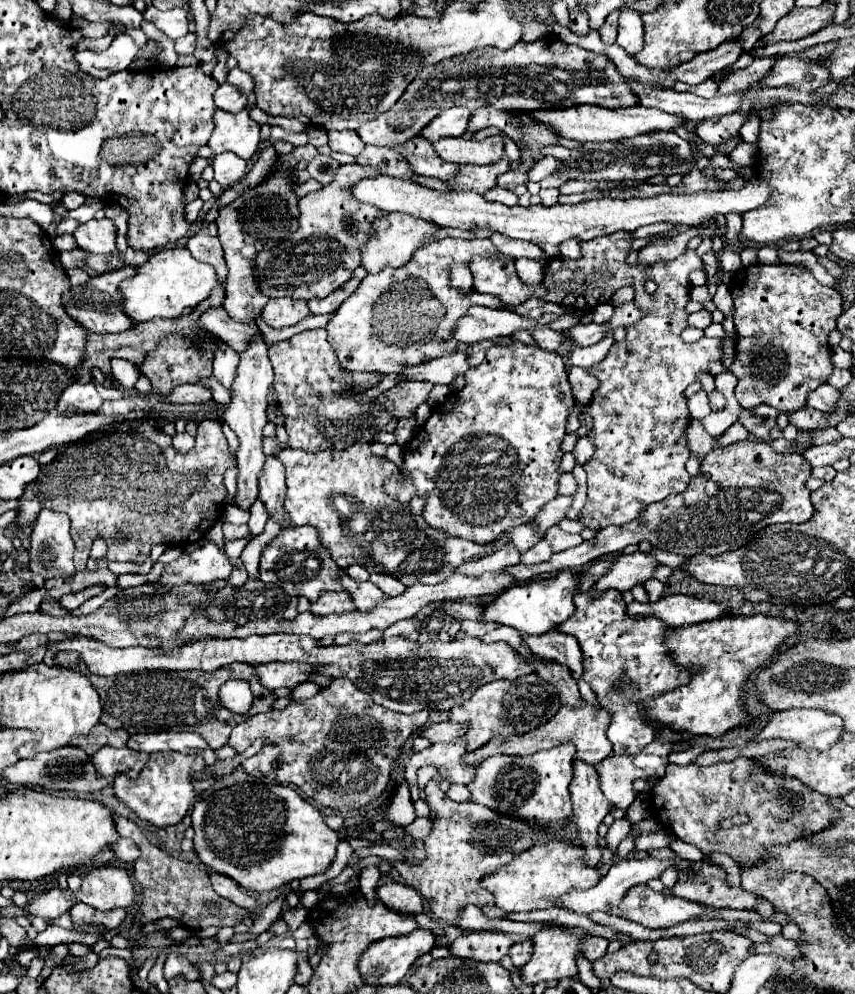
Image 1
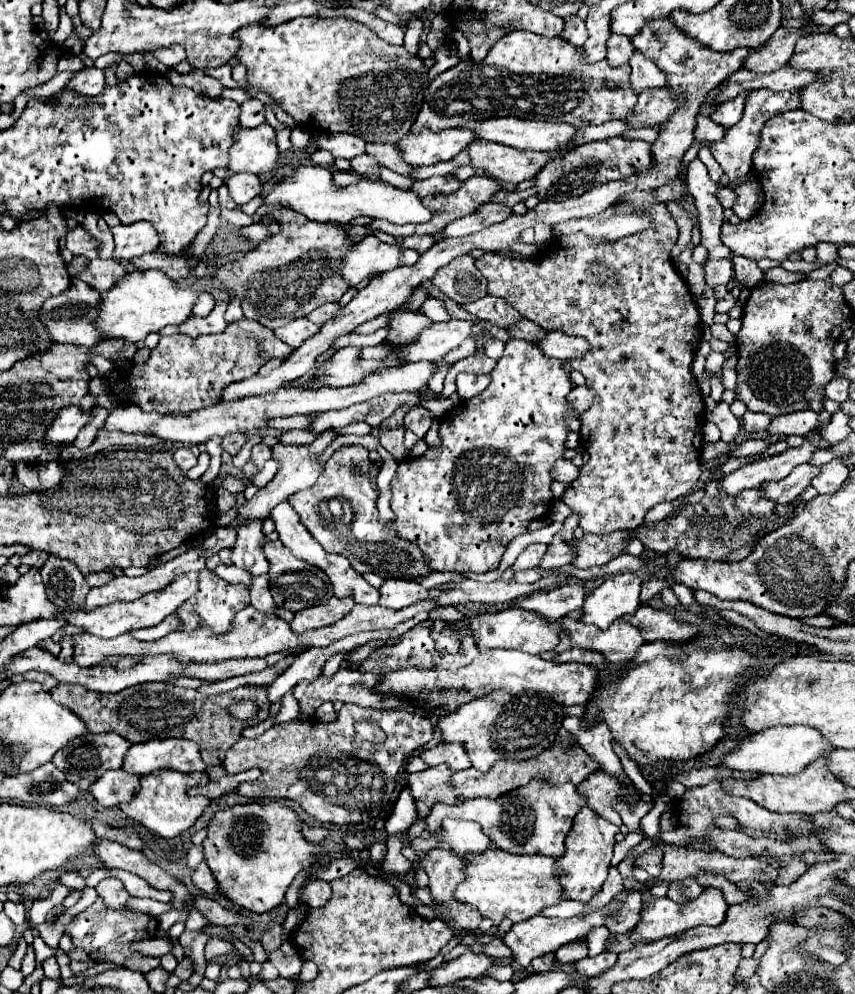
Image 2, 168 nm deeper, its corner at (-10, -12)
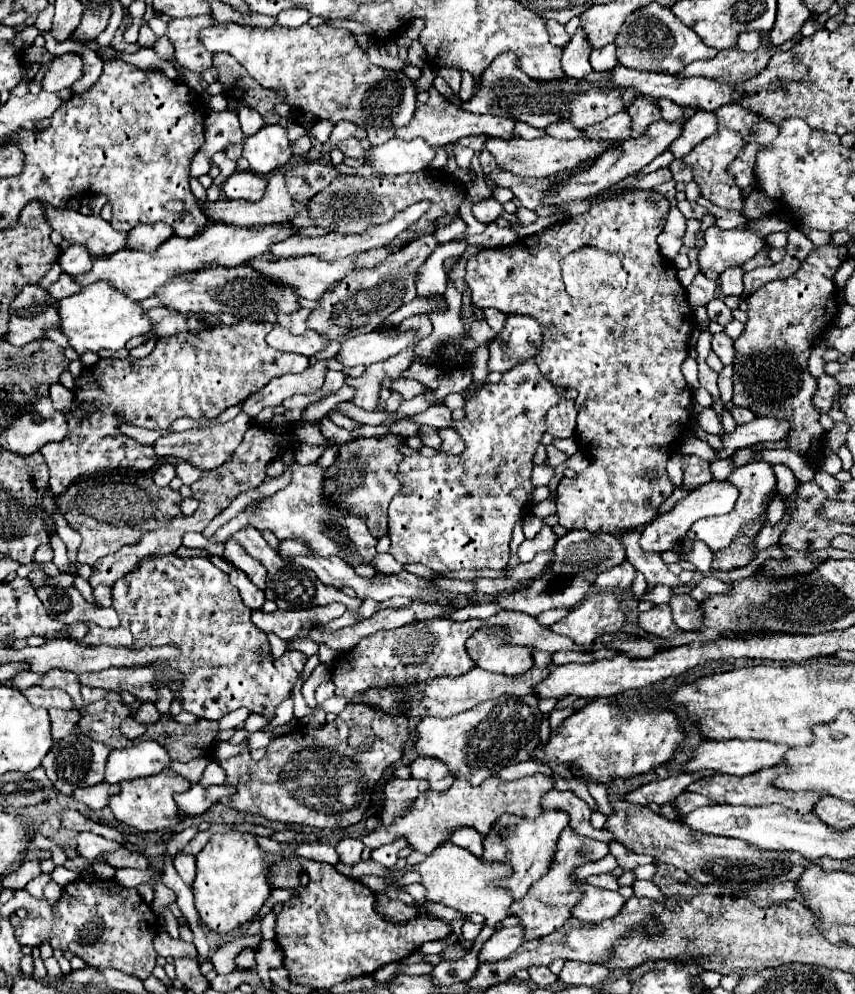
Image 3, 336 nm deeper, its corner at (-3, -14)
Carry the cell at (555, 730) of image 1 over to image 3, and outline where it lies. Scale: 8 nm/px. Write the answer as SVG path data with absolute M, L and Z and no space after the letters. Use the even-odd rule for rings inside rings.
M535 773L531 777L521 777L515 781L501 781L497 777L485 779L479 787L471 787L465 781L453 781L453 785L445 791L445 795L433 795L431 791L425 791L417 797L417 801L407 809L405 815L399 815L393 819L391 825L379 825L375 831L361 837L363 845L369 849L377 849L385 843L393 843L397 839L405 839L407 845L413 851L429 855L441 841L445 841L455 829L459 827L471 827L485 837L493 823L503 815L517 815L525 819L537 817L539 811L539 799L553 789L553 779L545 777L541 773Z

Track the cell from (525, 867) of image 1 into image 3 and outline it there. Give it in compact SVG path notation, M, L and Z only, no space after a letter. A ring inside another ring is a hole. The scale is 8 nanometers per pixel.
M445 841L431 855L427 855L425 861L413 865L413 871L417 871L421 875L421 885L427 889L427 893L425 893L427 903L453 907L453 909L461 911L463 915L481 913L485 917L487 925L495 925L497 921L503 921L505 917L509 917L509 907L511 907L513 899L509 897L507 891L489 887L489 883L493 879L509 875L509 867L505 867L505 865L499 865L499 863L485 865L469 851Z

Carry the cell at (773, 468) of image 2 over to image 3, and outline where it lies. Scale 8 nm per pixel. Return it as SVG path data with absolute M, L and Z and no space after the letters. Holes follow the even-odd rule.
M709 481L705 485L701 485L697 491L691 491L685 499L677 501L677 505L673 507L673 511L665 513L665 515L659 515L655 517L649 525L645 525L643 533L641 533L641 539L639 539L639 547L643 551L655 551L655 553L663 553L663 551L669 551L673 549L675 545L683 543L689 527L703 519L703 517L713 517L713 515L725 515L733 509L735 501L737 501L737 487L733 487L731 483L725 483L725 481Z

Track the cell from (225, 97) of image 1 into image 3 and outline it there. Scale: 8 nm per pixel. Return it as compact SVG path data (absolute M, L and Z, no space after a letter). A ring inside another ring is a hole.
M243 107L243 109L239 109L239 121L241 121L241 127L243 127L243 133L245 133L245 137L249 137L249 135L255 135L265 123L263 123L263 117L257 113L257 111L253 111L253 109L249 109L249 107Z

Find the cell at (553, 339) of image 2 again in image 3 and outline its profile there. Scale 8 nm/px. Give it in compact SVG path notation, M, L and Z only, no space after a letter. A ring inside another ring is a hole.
M509 315L501 333L489 345L489 372L504 373L519 362L534 357L541 349L541 325L533 317Z

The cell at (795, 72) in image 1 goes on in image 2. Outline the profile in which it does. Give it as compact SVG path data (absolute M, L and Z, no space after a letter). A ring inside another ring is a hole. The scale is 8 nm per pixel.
M756 89L748 93L750 97L745 101L744 115L742 119L730 127L728 137L724 141L718 141L716 145L710 145L710 151L714 155L714 159L720 163L720 167L724 169L724 173L728 173L730 181L746 175L752 169L752 153L758 149L760 145L760 131L764 127L764 123L774 117L776 113L784 113L784 111L792 111L792 109L800 109L800 93L798 91L770 91L770 89Z

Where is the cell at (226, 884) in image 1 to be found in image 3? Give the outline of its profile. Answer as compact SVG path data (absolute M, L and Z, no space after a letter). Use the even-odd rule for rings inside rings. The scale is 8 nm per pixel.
M179 853L175 859L173 859L173 865L179 873L179 877L191 885L193 883L193 877L195 877L195 857L193 855L185 855L185 853Z

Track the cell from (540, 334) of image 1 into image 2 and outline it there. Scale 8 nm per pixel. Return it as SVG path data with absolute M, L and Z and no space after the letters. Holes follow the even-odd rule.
M522 319L518 325L514 325L514 327L508 329L510 337L528 339L528 343L538 343L538 339L544 337L542 331L544 331L542 327L538 327L536 323L532 323L532 321L528 321L528 319Z

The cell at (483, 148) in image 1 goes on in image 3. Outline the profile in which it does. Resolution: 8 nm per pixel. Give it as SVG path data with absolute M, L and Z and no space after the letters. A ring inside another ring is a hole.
M541 137L541 139L533 139L533 141L525 141L525 139L489 139L485 143L485 149L489 149L495 157L495 161L521 177L553 177L557 173L563 171L571 171L579 165L583 165L589 159L597 159L601 157L605 151L615 149L619 145L619 141L589 141L589 139L571 139L571 141L561 141L555 137Z

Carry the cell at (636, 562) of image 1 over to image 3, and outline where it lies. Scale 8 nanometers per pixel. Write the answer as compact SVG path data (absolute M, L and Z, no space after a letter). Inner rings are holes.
M593 593L567 617L549 625L557 635L565 635L583 647L593 647L595 639L605 633L617 633L625 621L615 593Z

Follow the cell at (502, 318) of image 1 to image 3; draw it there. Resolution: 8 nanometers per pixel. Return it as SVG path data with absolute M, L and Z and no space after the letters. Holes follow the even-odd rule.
M373 331L369 335L357 335L357 337L343 341L335 359L345 367L353 367L353 365L367 367L371 363L397 355L411 341L413 341L413 333L391 331L389 335L383 335L379 331Z

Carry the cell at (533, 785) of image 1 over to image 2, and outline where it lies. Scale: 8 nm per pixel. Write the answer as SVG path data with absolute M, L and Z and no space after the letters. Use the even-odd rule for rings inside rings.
M532 779L526 787L518 787L514 791L508 791L496 799L476 797L462 801L454 807L448 807L444 803L436 803L428 815L428 831L436 831L444 817L452 819L464 819L464 821L478 821L482 825L484 835L490 837L490 841L508 853L540 853L540 855L554 855L560 857L566 851L564 839L568 831L572 829L572 821L580 809L580 805L586 803L586 797L572 785L552 785L542 779Z

